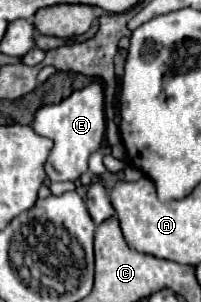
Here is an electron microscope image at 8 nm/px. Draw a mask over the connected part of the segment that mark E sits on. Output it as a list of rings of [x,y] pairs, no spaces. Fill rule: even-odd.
[[[92,81],[84,89],[74,91],[58,105],[44,105],[36,111],[34,131],[54,141],[50,157],[46,161],[46,175],[50,181],[76,181],[88,171],[88,157],[100,149],[106,119],[104,119],[104,91],[100,81]]]

